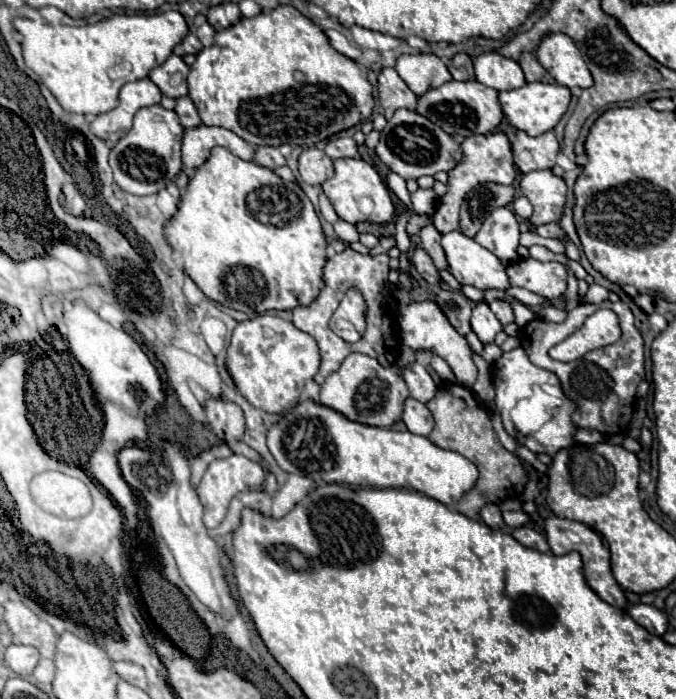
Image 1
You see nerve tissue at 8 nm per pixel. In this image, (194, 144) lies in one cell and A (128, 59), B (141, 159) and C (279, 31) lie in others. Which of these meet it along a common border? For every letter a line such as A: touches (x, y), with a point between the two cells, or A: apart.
A: apart
B: touches (180, 149)
C: touches (229, 130)

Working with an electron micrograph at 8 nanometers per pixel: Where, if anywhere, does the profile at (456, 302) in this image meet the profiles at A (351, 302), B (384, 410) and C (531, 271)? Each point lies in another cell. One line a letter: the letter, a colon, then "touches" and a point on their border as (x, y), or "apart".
A: apart
B: apart
C: apart

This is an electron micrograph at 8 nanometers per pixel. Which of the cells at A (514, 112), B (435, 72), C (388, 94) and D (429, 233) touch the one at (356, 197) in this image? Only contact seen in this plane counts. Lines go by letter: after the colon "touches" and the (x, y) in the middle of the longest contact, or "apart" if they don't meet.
A: apart
B: apart
C: apart
D: apart

